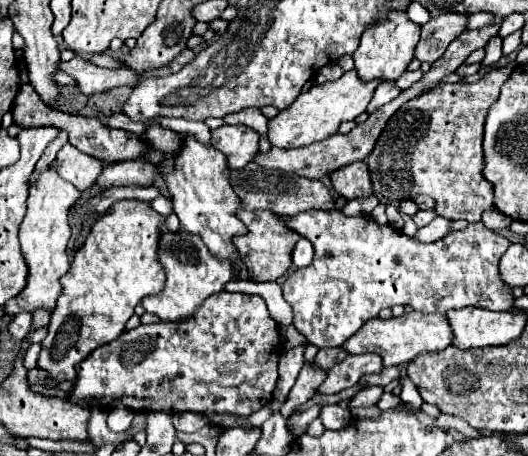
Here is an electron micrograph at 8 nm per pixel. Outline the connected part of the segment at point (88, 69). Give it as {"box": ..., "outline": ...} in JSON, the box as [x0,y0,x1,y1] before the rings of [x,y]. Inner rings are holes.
{"box":[60,57,140,95],"outline":[[[74,57],[68,63],[60,63],[60,69],[70,73],[78,85],[84,89],[84,95],[96,95],[96,93],[104,93],[110,91],[114,87],[134,87],[140,79],[136,79],[138,75],[132,75],[130,71],[124,69],[102,69],[96,67],[88,61],[84,61],[82,57]]]}

